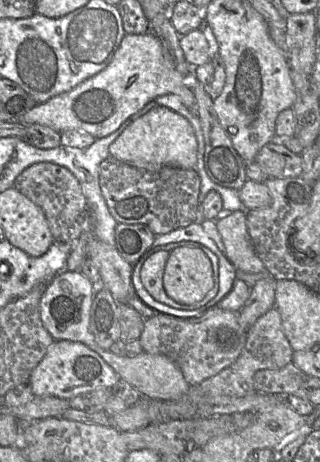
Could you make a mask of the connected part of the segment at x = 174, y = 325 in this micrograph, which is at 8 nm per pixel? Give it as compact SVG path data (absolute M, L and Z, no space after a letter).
M214 306L201 316L179 318L156 313L145 319L139 338L143 351L168 357L181 370L190 386L197 386L230 366L241 354L247 331L239 323L239 311Z

